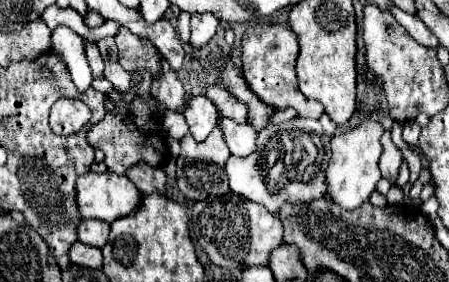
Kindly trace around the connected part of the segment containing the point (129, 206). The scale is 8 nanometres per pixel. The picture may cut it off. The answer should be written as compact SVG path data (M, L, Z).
M89 171L77 179L77 205L83 219L113 223L119 217L135 213L139 203L141 191L125 175Z

